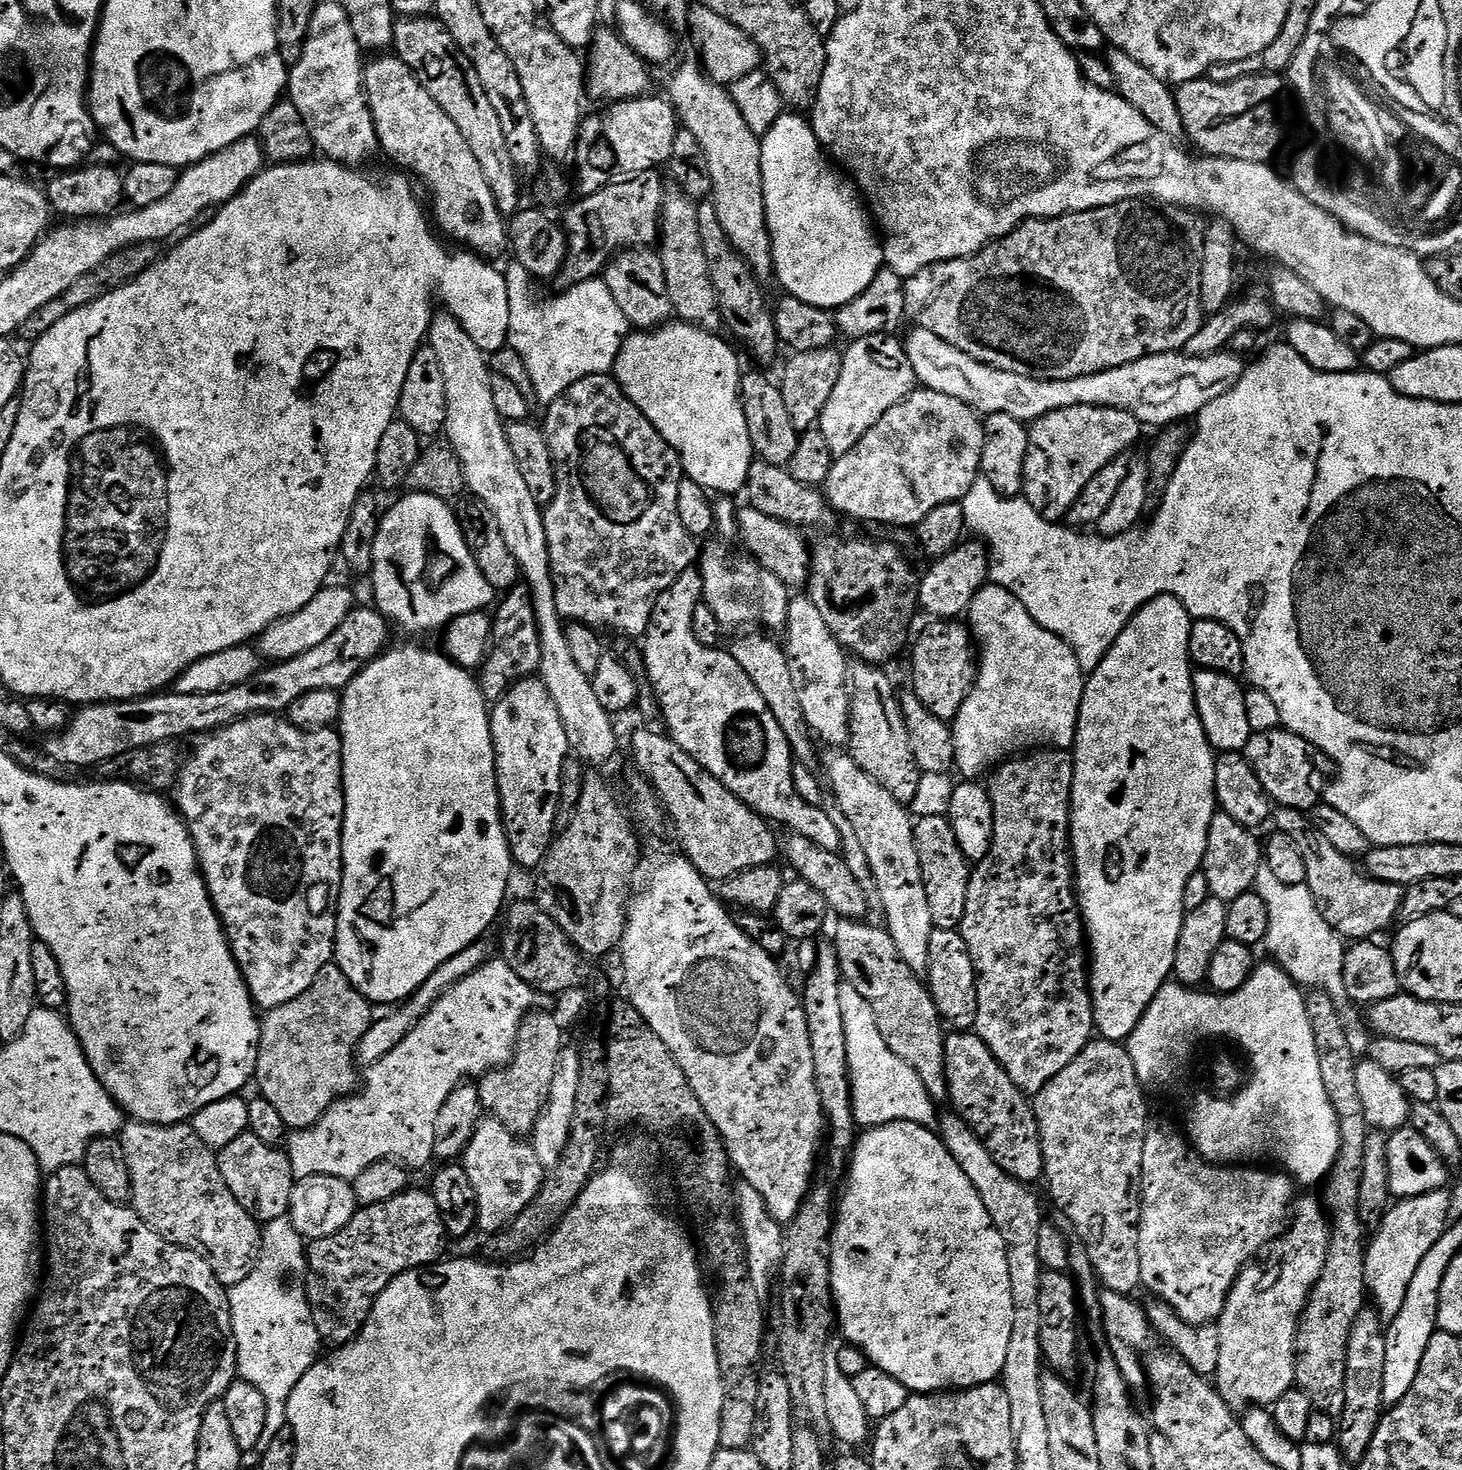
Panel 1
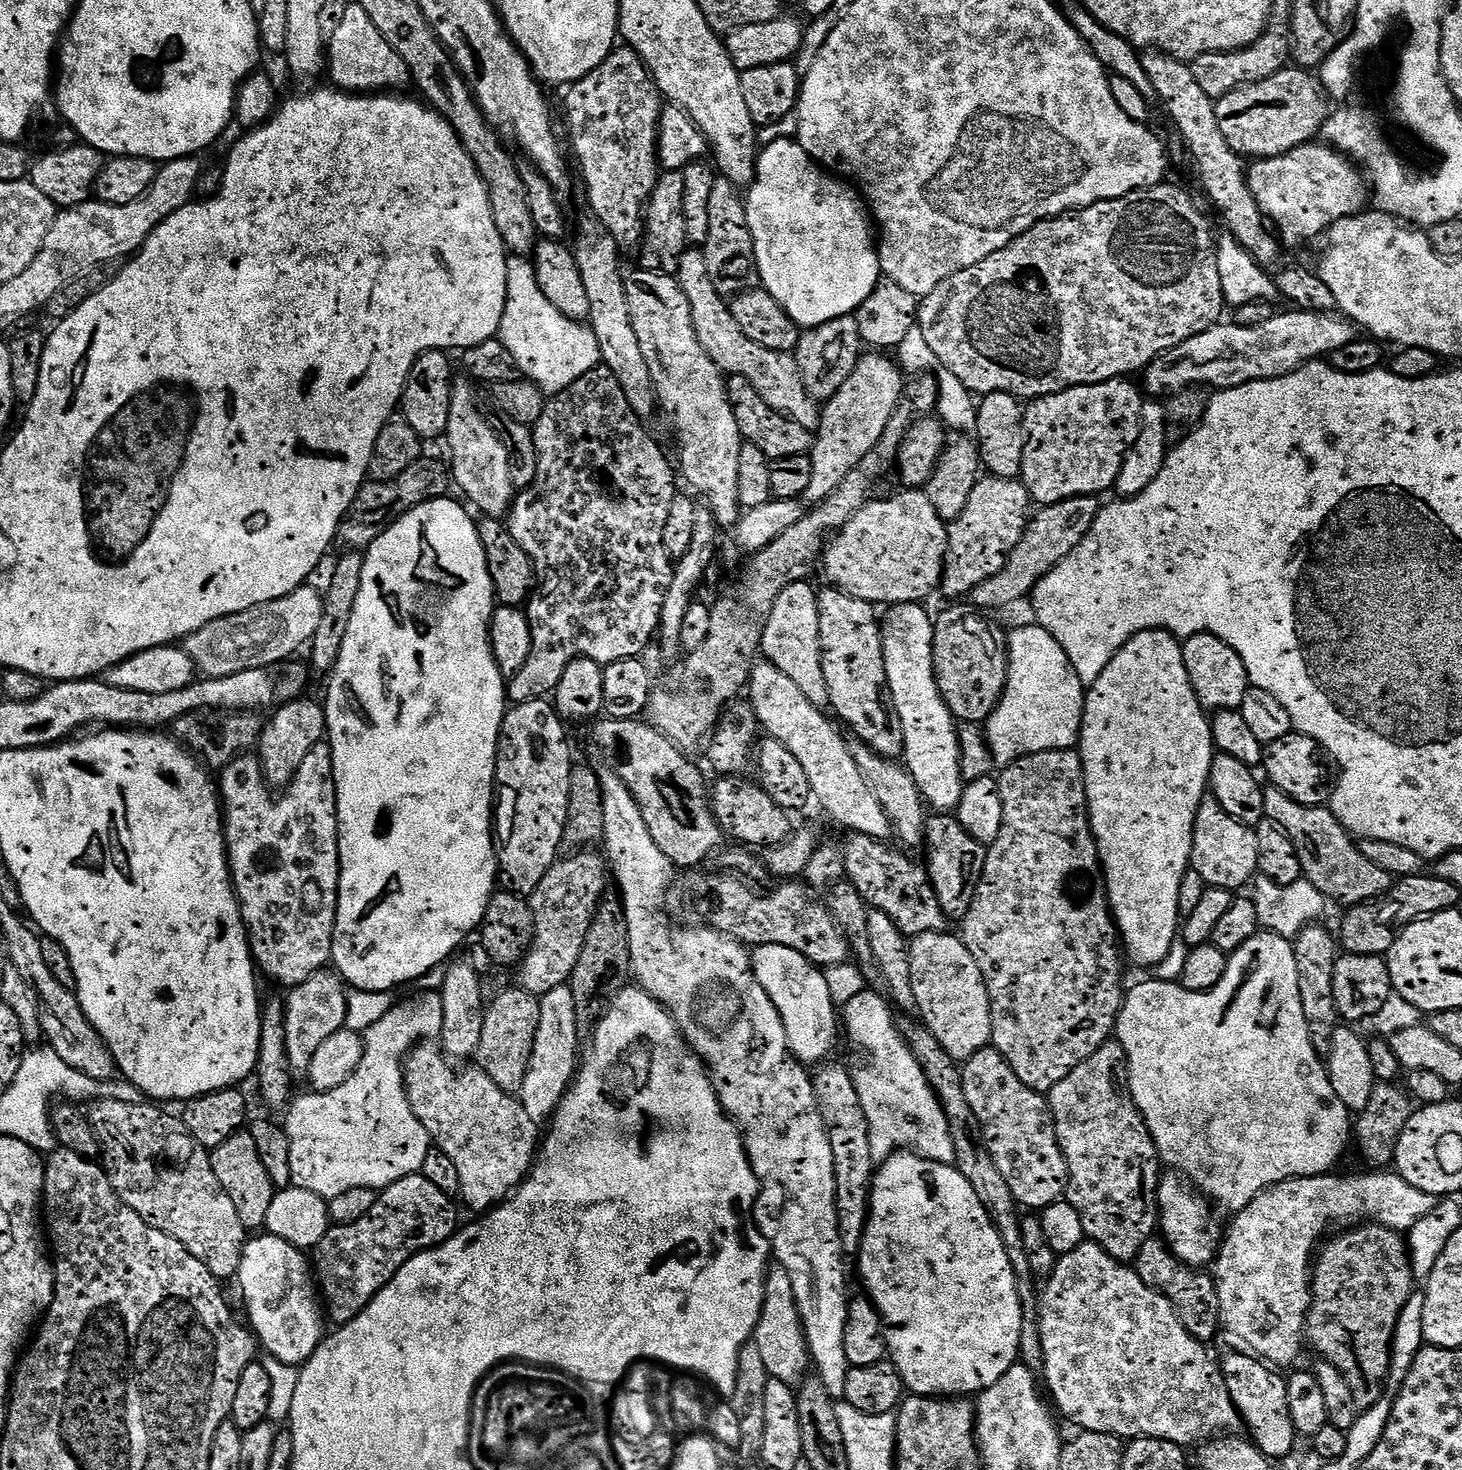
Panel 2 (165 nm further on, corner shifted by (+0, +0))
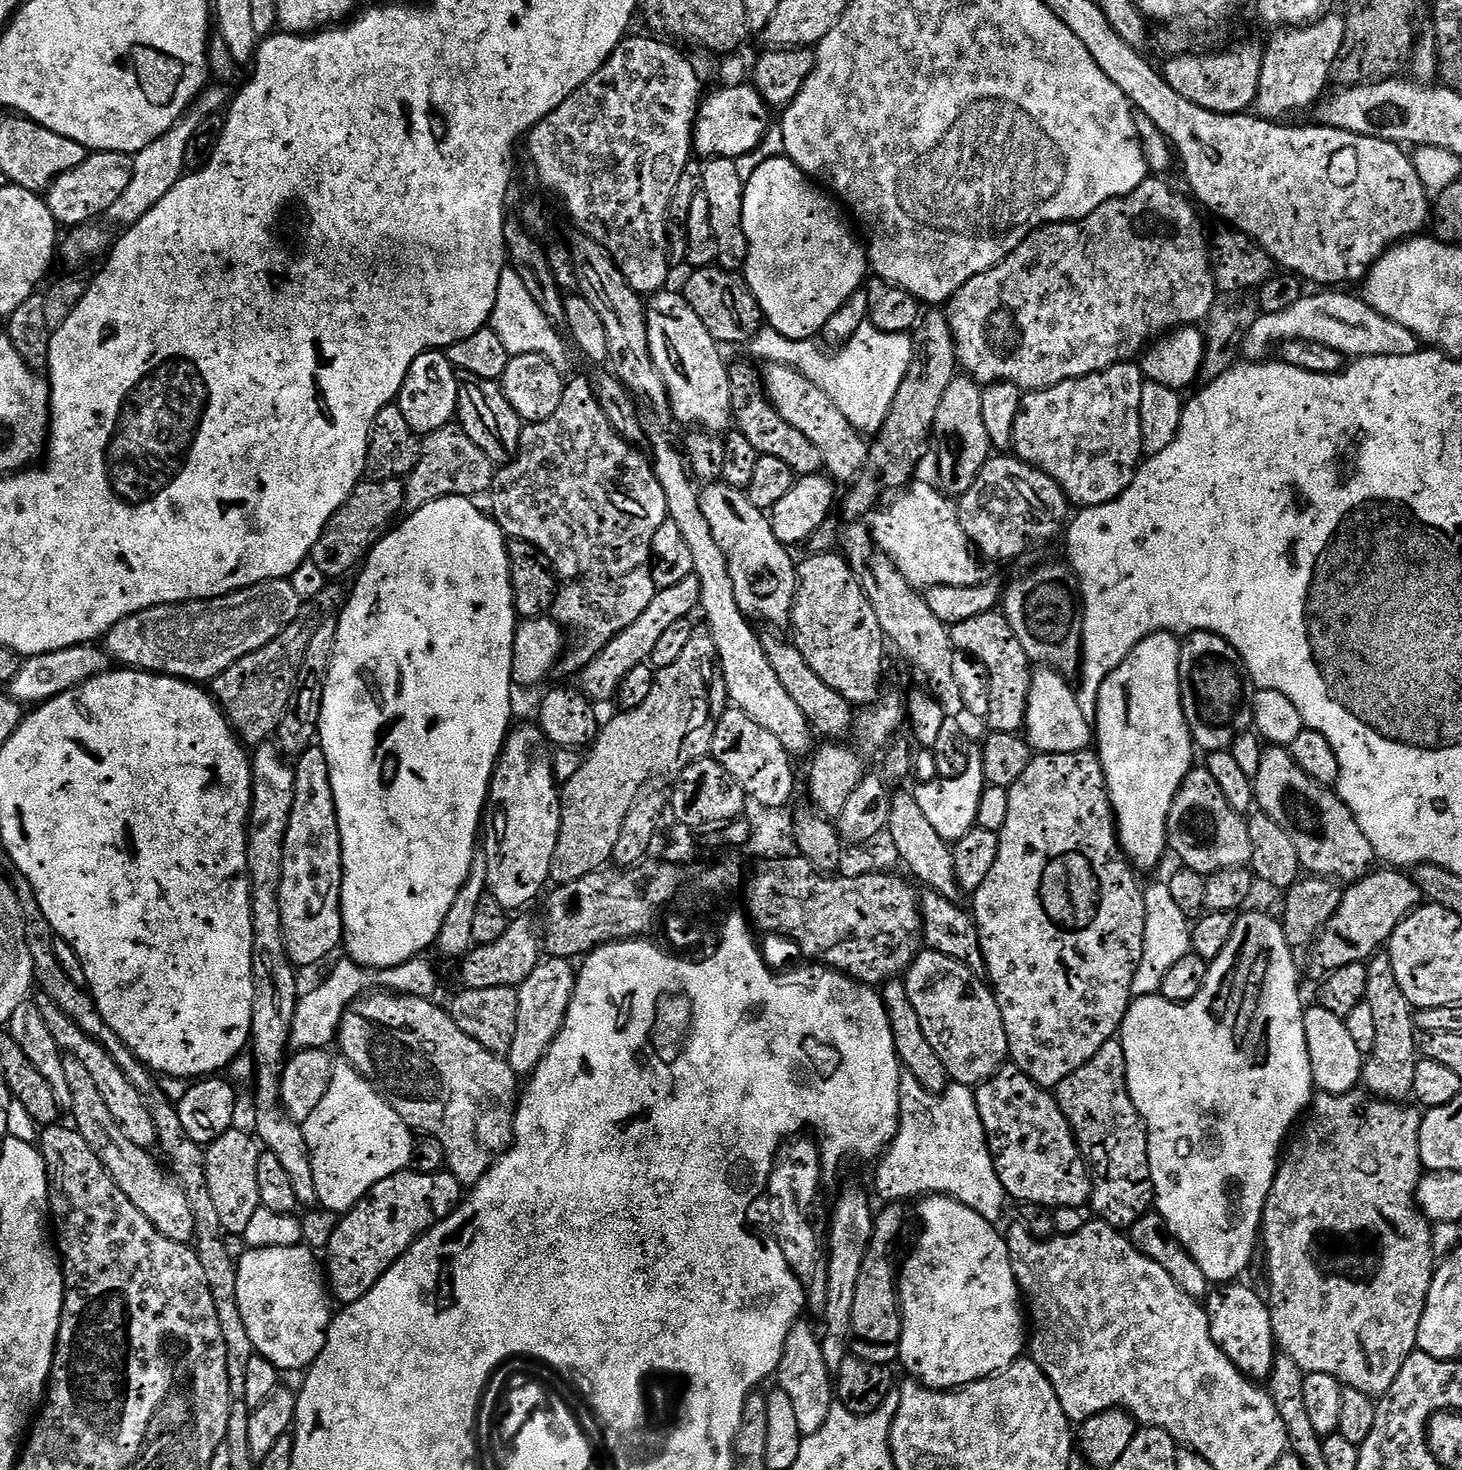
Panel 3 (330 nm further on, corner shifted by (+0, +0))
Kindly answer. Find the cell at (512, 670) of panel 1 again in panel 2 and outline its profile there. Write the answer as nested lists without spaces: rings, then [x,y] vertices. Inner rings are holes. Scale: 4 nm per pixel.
[[[598,367],[594,370],[590,370],[590,374],[582,374],[582,378],[578,378],[578,382],[574,382],[570,386],[566,386],[566,390],[559,392],[557,396],[551,397],[545,403],[544,409],[542,410],[542,418],[538,418],[538,422],[532,428],[532,437],[534,438],[534,446],[536,447],[536,481],[530,485],[529,488],[523,489],[513,499],[512,507],[506,517],[506,523],[508,526],[508,533],[512,535],[515,540],[519,542],[523,548],[528,549],[529,556],[535,558],[534,567],[536,570],[536,578],[538,581],[538,587],[533,591],[530,599],[526,604],[526,615],[528,617],[528,625],[530,626],[530,658],[526,658],[526,663],[522,666],[522,670],[518,670],[518,674],[514,674],[506,684],[506,700],[509,705],[521,704],[522,702],[534,702],[535,700],[542,700],[548,697],[551,697],[556,691],[558,686],[558,678],[562,678],[562,674],[566,670],[566,666],[570,666],[570,662],[574,662],[578,658],[585,656],[590,658],[594,662],[598,662],[602,665],[608,665],[610,663],[618,662],[620,659],[634,659],[643,657],[644,647],[648,643],[653,643],[654,637],[657,635],[659,626],[660,626],[660,615],[662,614],[662,606],[666,602],[666,594],[670,590],[670,582],[672,581],[672,570],[674,567],[674,561],[671,556],[669,556],[666,546],[662,542],[662,530],[666,526],[666,514],[670,514],[670,502],[674,502],[674,498],[678,494],[678,488],[676,488],[676,480],[678,484],[678,476],[674,471],[673,465],[672,468],[668,465],[668,460],[664,457],[663,452],[660,450],[659,446],[652,441],[652,436],[643,428],[640,424],[641,421],[638,419],[635,412],[632,411],[630,402],[626,398],[626,394],[622,390],[622,386],[618,386],[618,382],[613,378],[611,370],[606,367]],[[673,472],[673,473],[672,473]],[[544,520],[544,524],[542,521]],[[540,551],[544,551],[544,556],[538,556]]]

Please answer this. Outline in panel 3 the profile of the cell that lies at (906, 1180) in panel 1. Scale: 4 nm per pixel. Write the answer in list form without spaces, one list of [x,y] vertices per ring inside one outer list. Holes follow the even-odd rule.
[[[926,1196],[919,1204],[924,1233],[898,1272],[902,1317],[899,1363],[904,1364],[911,1379],[926,1388],[955,1390],[993,1376],[1021,1359],[1020,1351],[1026,1348],[1026,1324],[1020,1321],[1022,1293],[1016,1284],[1007,1239],[993,1221],[952,1196]]]

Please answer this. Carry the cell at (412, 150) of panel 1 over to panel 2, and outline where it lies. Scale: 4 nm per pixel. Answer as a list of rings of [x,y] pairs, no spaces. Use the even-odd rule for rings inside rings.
[[[359,2],[352,5],[340,16],[336,25],[331,25],[326,40],[326,72],[332,75],[331,83],[337,89],[353,94],[388,94],[393,90],[404,90],[412,84],[412,75],[398,58],[398,53],[390,47],[390,42],[382,38],[378,26],[370,22],[366,10]]]

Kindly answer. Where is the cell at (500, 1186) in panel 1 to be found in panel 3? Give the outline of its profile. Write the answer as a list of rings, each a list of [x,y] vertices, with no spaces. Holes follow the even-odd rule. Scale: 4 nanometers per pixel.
[[[379,990],[365,994],[346,1010],[340,1023],[338,1048],[344,1051],[343,1059],[376,1087],[409,1128],[442,1142],[447,1171],[458,1178],[461,1186],[477,1184],[511,1148],[518,1103],[516,1071],[505,1057],[495,1056],[474,1042],[470,1034],[462,1034],[451,1015],[436,1002]]]

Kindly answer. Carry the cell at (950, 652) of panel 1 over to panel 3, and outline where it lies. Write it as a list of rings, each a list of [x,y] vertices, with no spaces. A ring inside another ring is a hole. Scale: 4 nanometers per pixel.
[[[993,610],[978,614],[978,618],[966,618],[950,628],[952,644],[956,652],[965,652],[982,662],[989,674],[989,714],[987,727],[993,732],[1019,733],[1024,727],[1024,715],[1030,698],[1030,682],[1034,671],[1022,642],[1010,630],[1010,622],[1003,611]]]

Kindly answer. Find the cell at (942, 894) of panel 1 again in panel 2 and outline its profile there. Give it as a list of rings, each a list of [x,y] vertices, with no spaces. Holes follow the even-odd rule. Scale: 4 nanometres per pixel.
[[[932,814],[924,825],[924,844],[928,848],[926,867],[928,877],[934,886],[934,894],[938,894],[938,902],[942,906],[949,921],[963,921],[970,910],[970,902],[974,902],[974,894],[978,890],[978,882],[982,878],[982,870],[986,866],[987,847],[980,844],[962,826],[952,814]]]

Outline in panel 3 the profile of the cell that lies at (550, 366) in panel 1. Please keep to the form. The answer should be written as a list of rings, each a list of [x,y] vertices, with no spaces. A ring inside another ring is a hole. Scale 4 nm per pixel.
[[[506,266],[498,278],[498,298],[494,302],[490,326],[496,331],[498,338],[502,338],[509,357],[518,354],[542,354],[556,368],[565,367],[568,352],[564,349],[563,340],[556,333],[559,332],[557,325],[551,324],[546,314],[542,314],[538,302],[534,302],[534,298],[526,294],[526,286],[522,286],[522,278],[514,274],[511,266]]]

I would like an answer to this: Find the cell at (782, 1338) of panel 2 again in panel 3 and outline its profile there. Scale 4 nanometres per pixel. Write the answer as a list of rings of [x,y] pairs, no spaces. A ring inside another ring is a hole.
[[[798,1322],[790,1330],[786,1346],[782,1350],[782,1362],[775,1374],[779,1388],[789,1396],[794,1405],[801,1437],[818,1434],[818,1430],[826,1426],[826,1418],[830,1418],[834,1403],[834,1376],[829,1372],[826,1360],[822,1358],[820,1336],[812,1333],[811,1326],[804,1323]]]

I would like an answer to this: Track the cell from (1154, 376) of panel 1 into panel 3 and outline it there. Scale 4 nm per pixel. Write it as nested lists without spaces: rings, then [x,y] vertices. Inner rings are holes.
[[[1316,290],[1313,296],[1312,293],[1304,295],[1298,302],[1294,302],[1294,306],[1278,314],[1261,314],[1254,326],[1250,326],[1250,334],[1246,334],[1243,355],[1249,361],[1264,362],[1269,359],[1268,351],[1272,347],[1275,349],[1290,340],[1322,343],[1332,351],[1340,351],[1347,358],[1402,358],[1421,351],[1421,340],[1406,326],[1400,326],[1398,322],[1378,314],[1378,310],[1374,310],[1359,295],[1351,296],[1348,292],[1351,291]]]

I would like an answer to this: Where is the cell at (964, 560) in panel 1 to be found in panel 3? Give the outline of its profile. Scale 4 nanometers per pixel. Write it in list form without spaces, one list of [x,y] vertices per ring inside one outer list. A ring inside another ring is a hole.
[[[1012,454],[989,458],[974,486],[958,500],[962,530],[985,561],[1012,560],[1030,551],[1035,544],[1052,540],[1059,532],[1061,535],[1070,520],[1068,508],[1070,501],[1054,478]]]

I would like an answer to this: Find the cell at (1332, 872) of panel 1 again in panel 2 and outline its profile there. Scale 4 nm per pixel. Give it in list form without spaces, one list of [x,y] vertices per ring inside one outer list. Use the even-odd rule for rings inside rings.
[[[1268,786],[1264,790],[1264,814],[1290,834],[1290,842],[1294,842],[1294,850],[1298,850],[1298,862],[1302,862],[1303,879],[1312,883],[1328,902],[1337,900],[1343,906],[1364,904],[1387,896],[1391,890],[1394,877],[1362,854],[1359,843],[1340,825],[1331,807],[1299,804],[1285,792]]]

